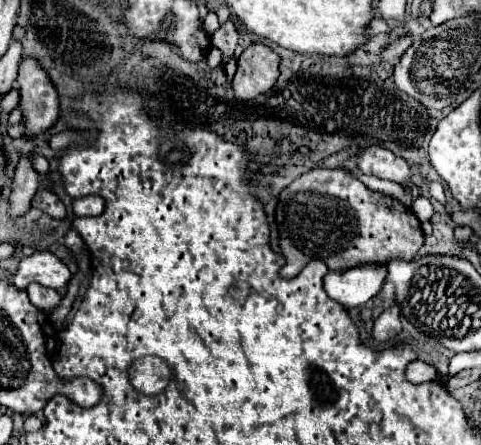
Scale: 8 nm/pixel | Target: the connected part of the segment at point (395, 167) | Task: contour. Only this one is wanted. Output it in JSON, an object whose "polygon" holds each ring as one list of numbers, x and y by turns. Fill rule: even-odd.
{"polygon":[[381,147,363,149,359,153,357,161,359,161,359,167,361,167,363,173,375,175,379,179,389,179,389,181,395,181,395,183,411,179,407,161,401,159,401,157,395,157,387,149,381,149]]}

